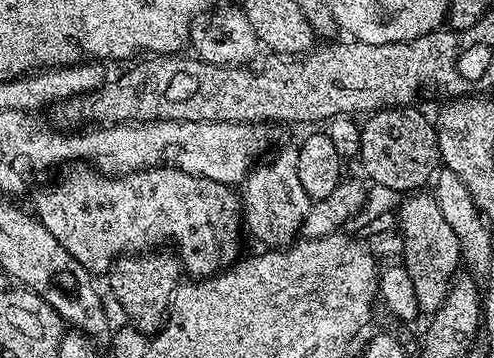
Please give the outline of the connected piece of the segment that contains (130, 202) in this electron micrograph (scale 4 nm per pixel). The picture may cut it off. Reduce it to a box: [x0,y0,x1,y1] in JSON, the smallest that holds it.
[33,166,241,280]

